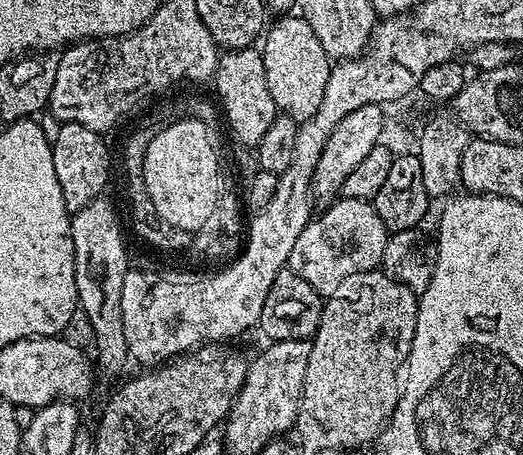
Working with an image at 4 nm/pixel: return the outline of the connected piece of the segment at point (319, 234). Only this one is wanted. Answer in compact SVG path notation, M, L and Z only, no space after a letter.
M343 196L324 208L327 209L310 220L307 228L301 230L297 242L293 242L287 268L305 278L309 286L326 298L345 282L345 278L376 271L382 265L389 233L372 201Z

